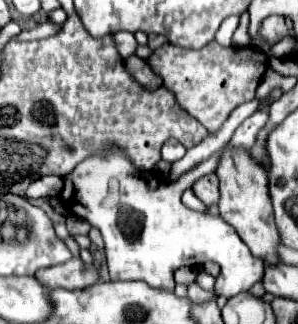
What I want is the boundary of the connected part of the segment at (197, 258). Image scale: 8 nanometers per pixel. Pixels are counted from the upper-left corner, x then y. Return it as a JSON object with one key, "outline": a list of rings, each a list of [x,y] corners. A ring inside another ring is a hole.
{"outline":[[[259,109],[239,125],[231,141],[221,151],[215,151],[209,159],[185,171],[173,183],[165,183],[165,179],[161,179],[161,175],[155,171],[137,171],[125,159],[123,151],[117,149],[109,151],[107,157],[95,155],[85,159],[65,177],[61,201],[65,207],[67,201],[71,201],[71,213],[89,221],[101,231],[111,281],[141,279],[155,289],[173,289],[173,273],[179,267],[199,267],[205,261],[213,261],[220,267],[214,285],[217,295],[233,297],[241,291],[249,291],[257,281],[263,279],[263,261],[249,253],[235,229],[221,217],[187,209],[181,203],[181,196],[186,189],[193,187],[199,177],[217,171],[219,159],[225,151],[249,149],[265,123],[267,109]]]}

